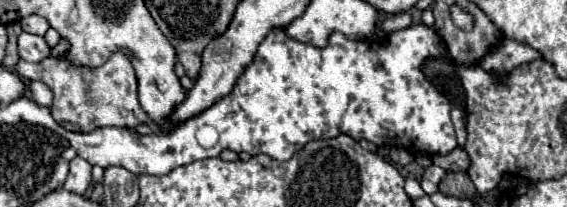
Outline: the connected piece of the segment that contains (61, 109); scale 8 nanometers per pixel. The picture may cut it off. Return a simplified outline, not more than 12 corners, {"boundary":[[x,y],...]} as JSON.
{"boundary":[[66,57],[18,61],[54,93],[68,131],[152,123],[138,103],[130,59],[102,67]]}

